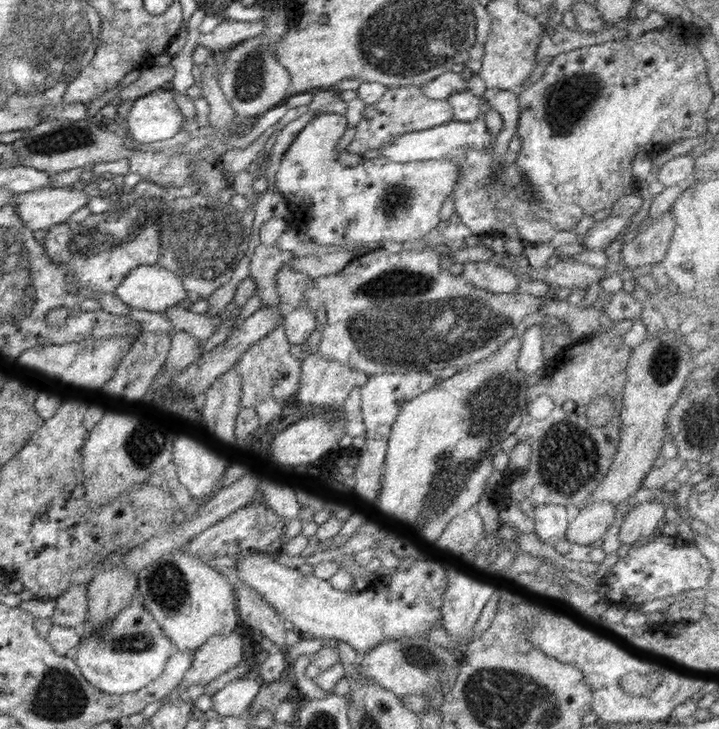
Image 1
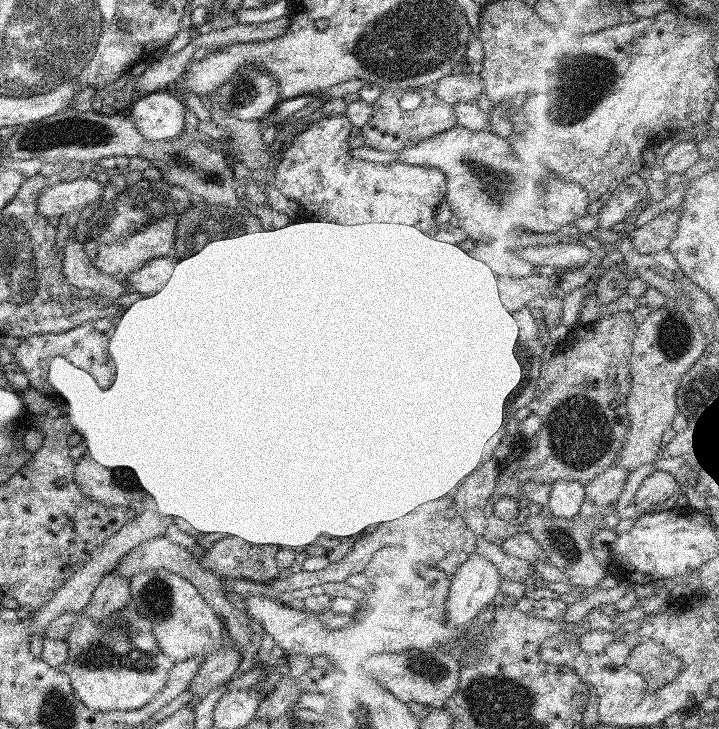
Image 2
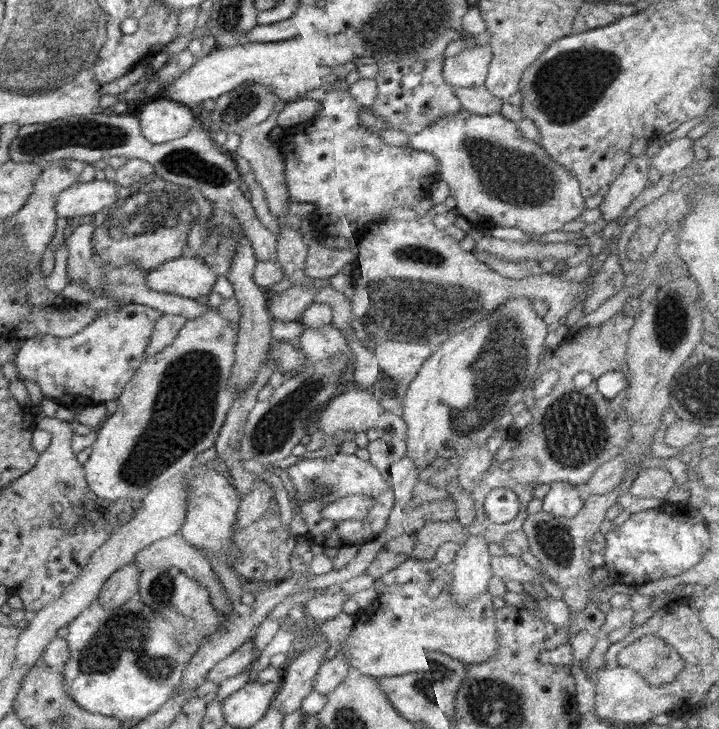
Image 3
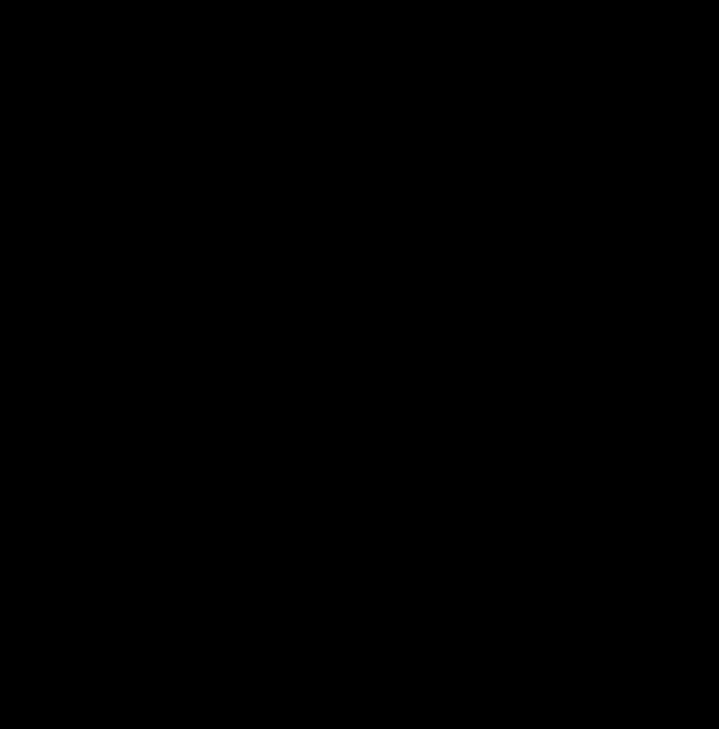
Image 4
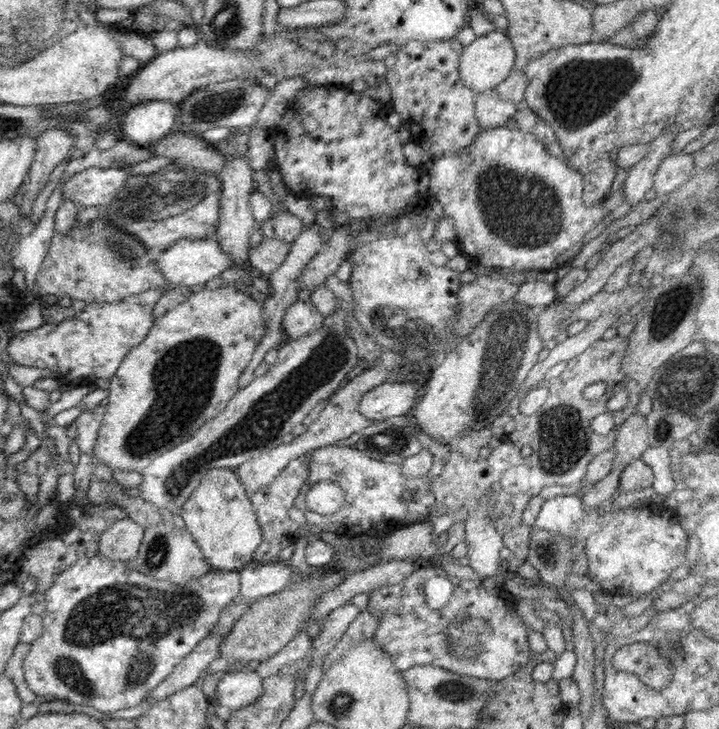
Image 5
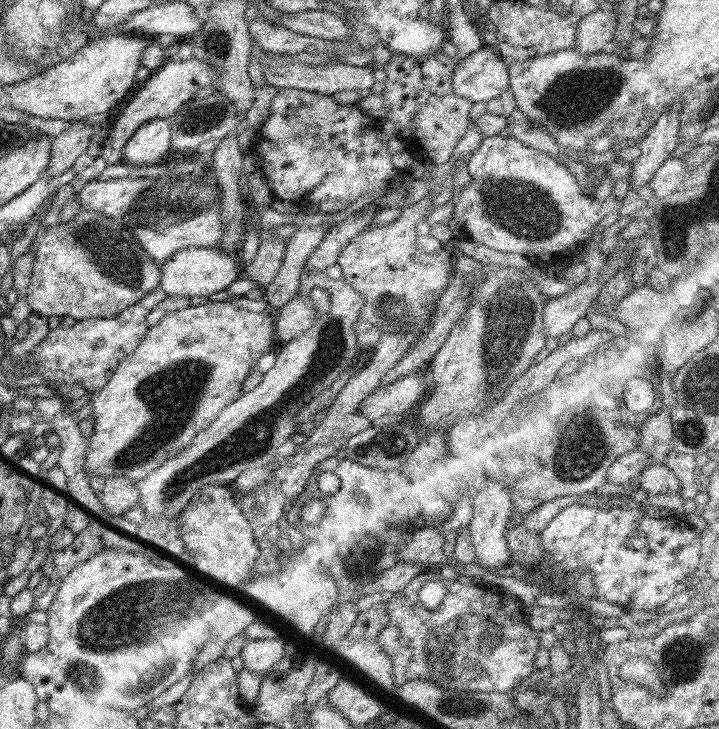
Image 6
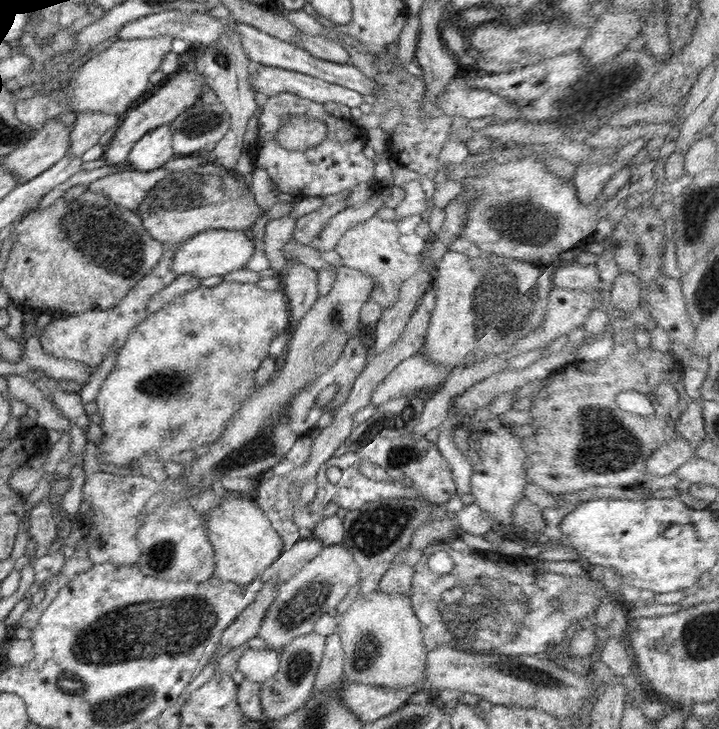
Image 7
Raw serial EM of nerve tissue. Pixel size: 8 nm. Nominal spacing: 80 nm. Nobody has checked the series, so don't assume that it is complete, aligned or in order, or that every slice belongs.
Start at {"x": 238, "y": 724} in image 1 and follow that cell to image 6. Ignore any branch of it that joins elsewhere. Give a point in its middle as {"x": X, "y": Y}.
{"x": 285, "y": 687}

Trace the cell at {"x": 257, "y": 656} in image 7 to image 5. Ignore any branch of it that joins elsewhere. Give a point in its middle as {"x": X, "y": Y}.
{"x": 237, "y": 690}

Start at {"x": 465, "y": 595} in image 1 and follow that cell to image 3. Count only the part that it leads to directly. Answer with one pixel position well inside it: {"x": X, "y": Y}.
{"x": 471, "y": 573}

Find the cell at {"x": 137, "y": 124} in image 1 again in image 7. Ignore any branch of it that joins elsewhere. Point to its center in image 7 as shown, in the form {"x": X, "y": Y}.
{"x": 155, "y": 149}

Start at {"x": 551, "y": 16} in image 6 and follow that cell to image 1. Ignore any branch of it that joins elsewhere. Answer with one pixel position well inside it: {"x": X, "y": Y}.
{"x": 510, "y": 58}

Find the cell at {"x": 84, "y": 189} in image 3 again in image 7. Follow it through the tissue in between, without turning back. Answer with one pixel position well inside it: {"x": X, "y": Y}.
{"x": 128, "y": 187}

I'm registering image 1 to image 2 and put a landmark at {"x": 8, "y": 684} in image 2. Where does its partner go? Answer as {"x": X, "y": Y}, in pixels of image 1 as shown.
{"x": 13, "y": 670}

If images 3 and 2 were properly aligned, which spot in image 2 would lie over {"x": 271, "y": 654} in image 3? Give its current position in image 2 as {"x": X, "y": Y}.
{"x": 265, "y": 652}

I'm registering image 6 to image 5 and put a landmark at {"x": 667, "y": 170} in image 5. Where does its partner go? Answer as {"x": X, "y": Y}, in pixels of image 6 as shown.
{"x": 664, "y": 172}

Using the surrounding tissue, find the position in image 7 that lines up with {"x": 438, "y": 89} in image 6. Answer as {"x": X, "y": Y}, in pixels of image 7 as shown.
{"x": 414, "y": 112}

